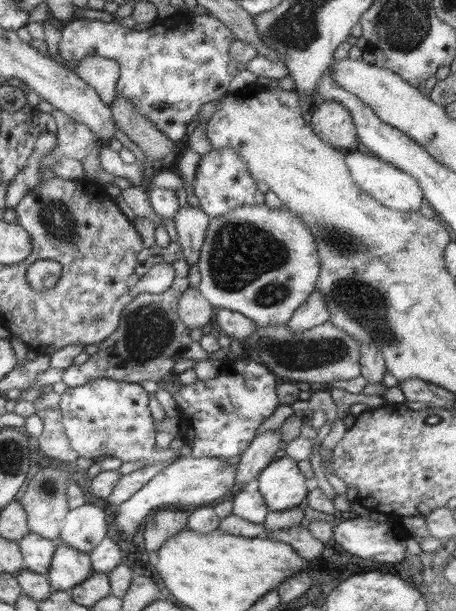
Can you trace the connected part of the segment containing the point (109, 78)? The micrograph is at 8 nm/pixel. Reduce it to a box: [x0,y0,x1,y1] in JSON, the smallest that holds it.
[74,55,119,106]

